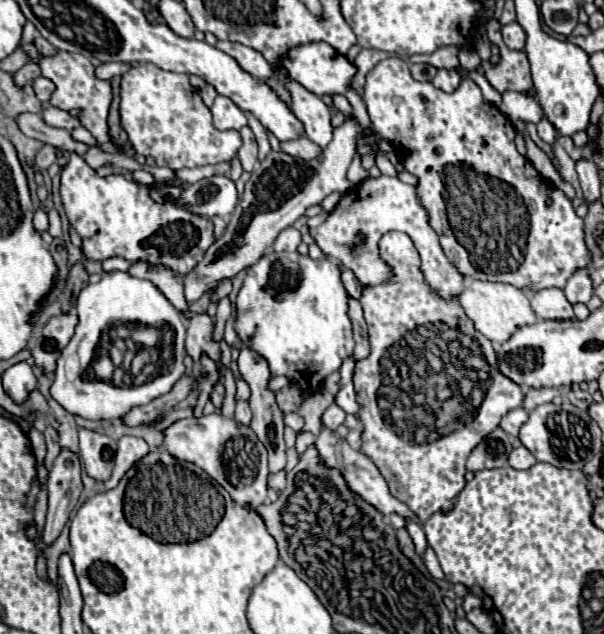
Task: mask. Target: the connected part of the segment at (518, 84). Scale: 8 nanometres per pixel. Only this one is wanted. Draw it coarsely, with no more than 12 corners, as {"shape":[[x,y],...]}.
{"shape":[[487,23],[499,65],[483,61],[487,81],[499,91],[533,91],[525,51],[503,43],[501,23]]}

